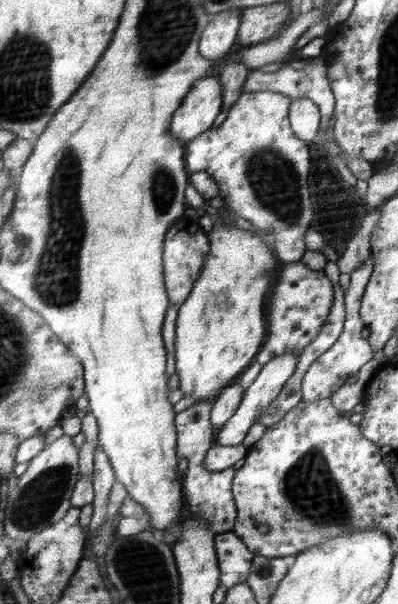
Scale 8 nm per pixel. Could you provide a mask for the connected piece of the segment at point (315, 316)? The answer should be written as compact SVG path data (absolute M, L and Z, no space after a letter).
M300 261L285 264L280 273L280 281L274 285L269 297L268 337L264 341L262 351L256 356L258 363L266 365L275 357L285 353L295 353L300 356L304 347L316 339L318 331L328 319L328 313L334 301L332 281L324 275L326 270L312 271Z

